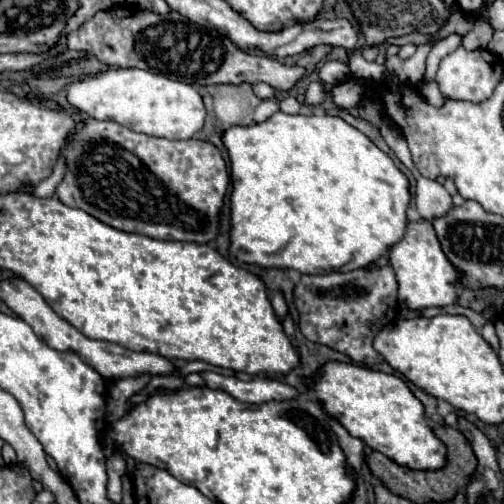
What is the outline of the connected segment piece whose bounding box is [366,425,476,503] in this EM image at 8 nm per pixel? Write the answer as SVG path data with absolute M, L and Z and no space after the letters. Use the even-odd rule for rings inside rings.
M440 425L440 427L434 427L434 435L440 437L442 443L448 449L448 453L446 453L446 465L442 469L436 469L436 471L414 471L414 469L406 469L406 467L394 463L392 459L388 459L386 455L382 455L378 451L372 451L372 453L366 455L366 465L370 467L372 475L378 477L384 483L384 487L390 489L398 497L406 497L406 499L410 499L414 503L452 499L456 495L456 491L474 473L474 469L476 469L476 457L472 453L466 437L458 429L452 429L448 425Z

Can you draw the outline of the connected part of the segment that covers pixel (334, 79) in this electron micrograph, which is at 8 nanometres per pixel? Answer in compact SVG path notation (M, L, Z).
M326 61L319 70L319 78L327 84L338 85L344 82L350 75L348 65L340 61Z

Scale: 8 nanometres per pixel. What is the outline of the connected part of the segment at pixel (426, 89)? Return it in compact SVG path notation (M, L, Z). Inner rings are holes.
M432 79L432 81L426 81L426 83L422 83L422 87L420 87L420 93L424 95L424 99L426 99L428 103L432 103L432 105L436 105L436 107L440 107L440 105L444 103L444 97L442 97L442 93L440 93L438 85L434 83L434 79Z

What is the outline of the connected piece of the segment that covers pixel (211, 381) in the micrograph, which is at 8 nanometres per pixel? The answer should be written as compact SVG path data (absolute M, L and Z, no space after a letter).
M204 371L200 373L210 389L220 389L232 395L238 401L244 403L266 403L266 401L284 401L292 399L296 395L296 389L290 385L278 381L278 379L268 379L268 377L258 377L252 381L242 381L238 377L224 377L220 373Z

